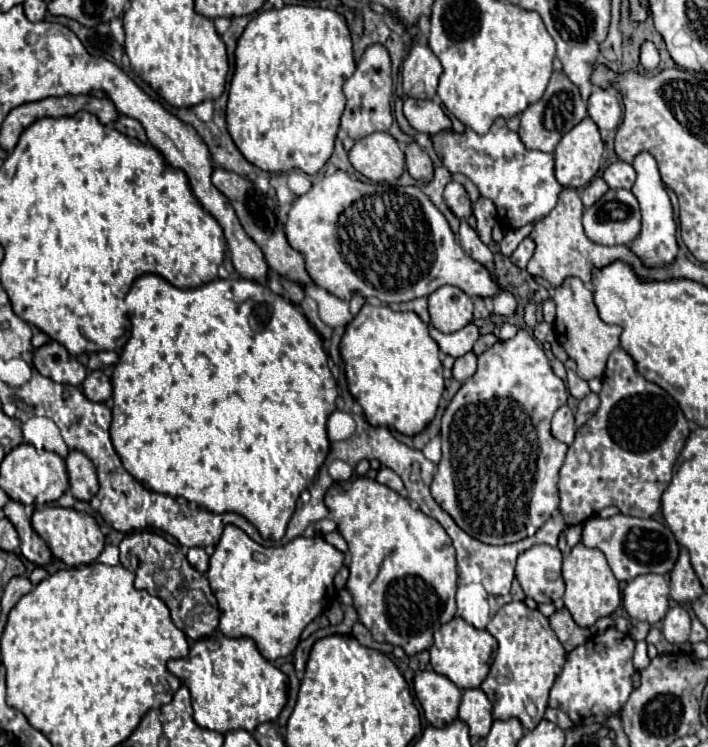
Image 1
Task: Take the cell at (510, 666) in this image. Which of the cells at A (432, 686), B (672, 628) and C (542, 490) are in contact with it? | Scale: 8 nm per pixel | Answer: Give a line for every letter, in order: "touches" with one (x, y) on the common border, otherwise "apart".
A: apart
B: apart
C: apart

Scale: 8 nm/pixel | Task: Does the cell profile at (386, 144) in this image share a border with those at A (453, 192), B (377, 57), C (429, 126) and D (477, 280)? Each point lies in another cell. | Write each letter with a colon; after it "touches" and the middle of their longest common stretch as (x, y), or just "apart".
A: apart
B: touches (370, 134)
C: apart
D: touches (383, 181)

